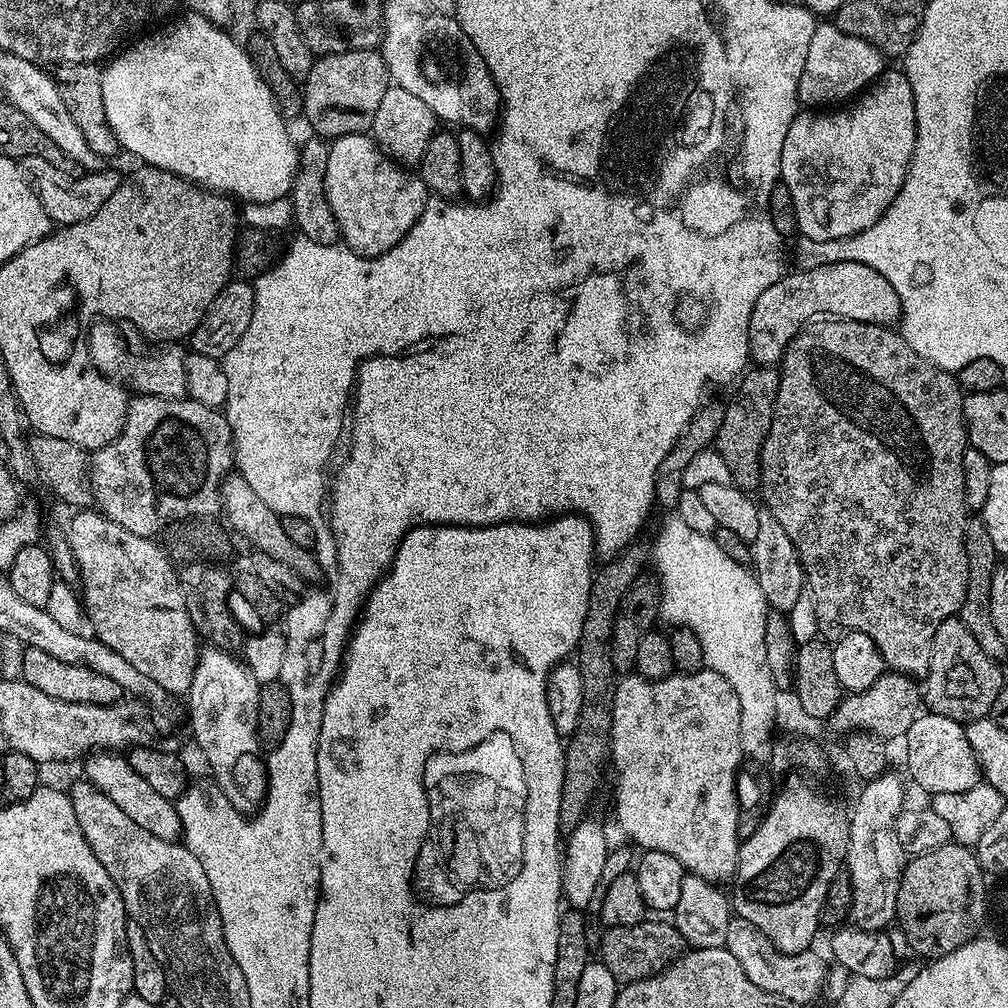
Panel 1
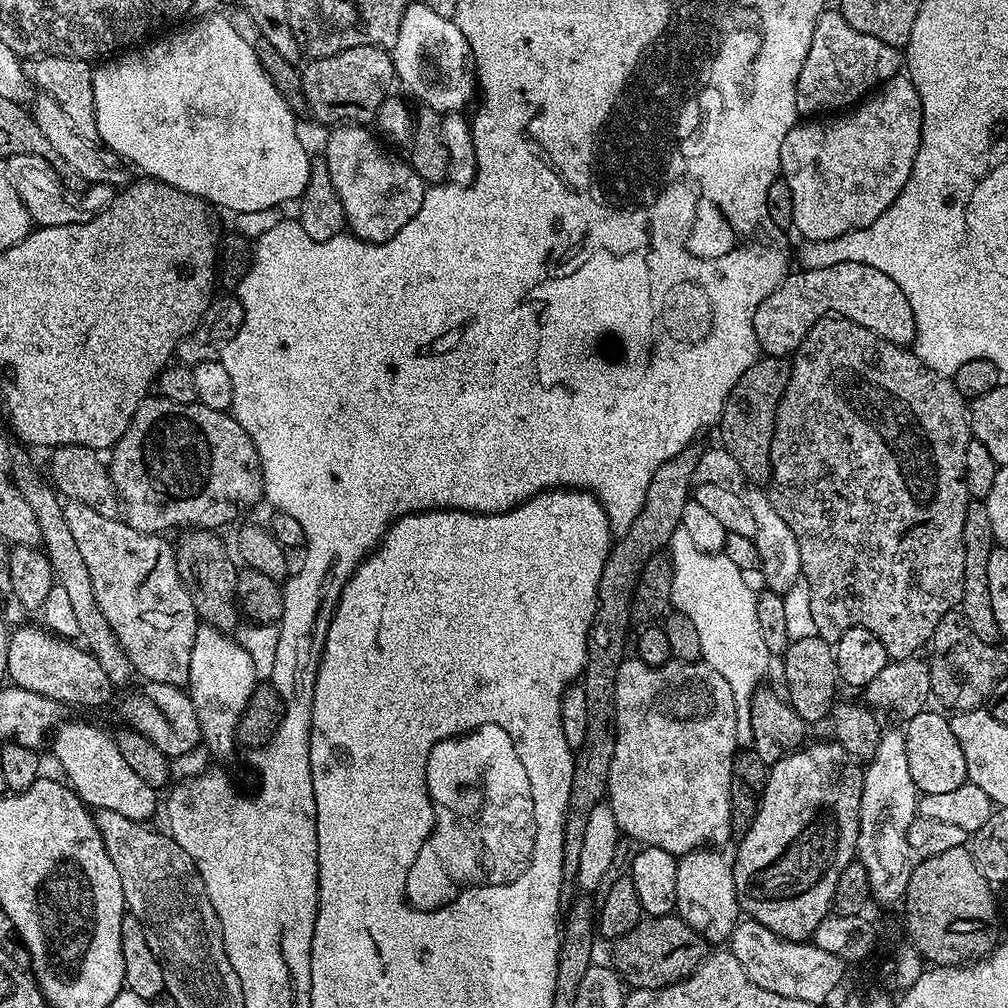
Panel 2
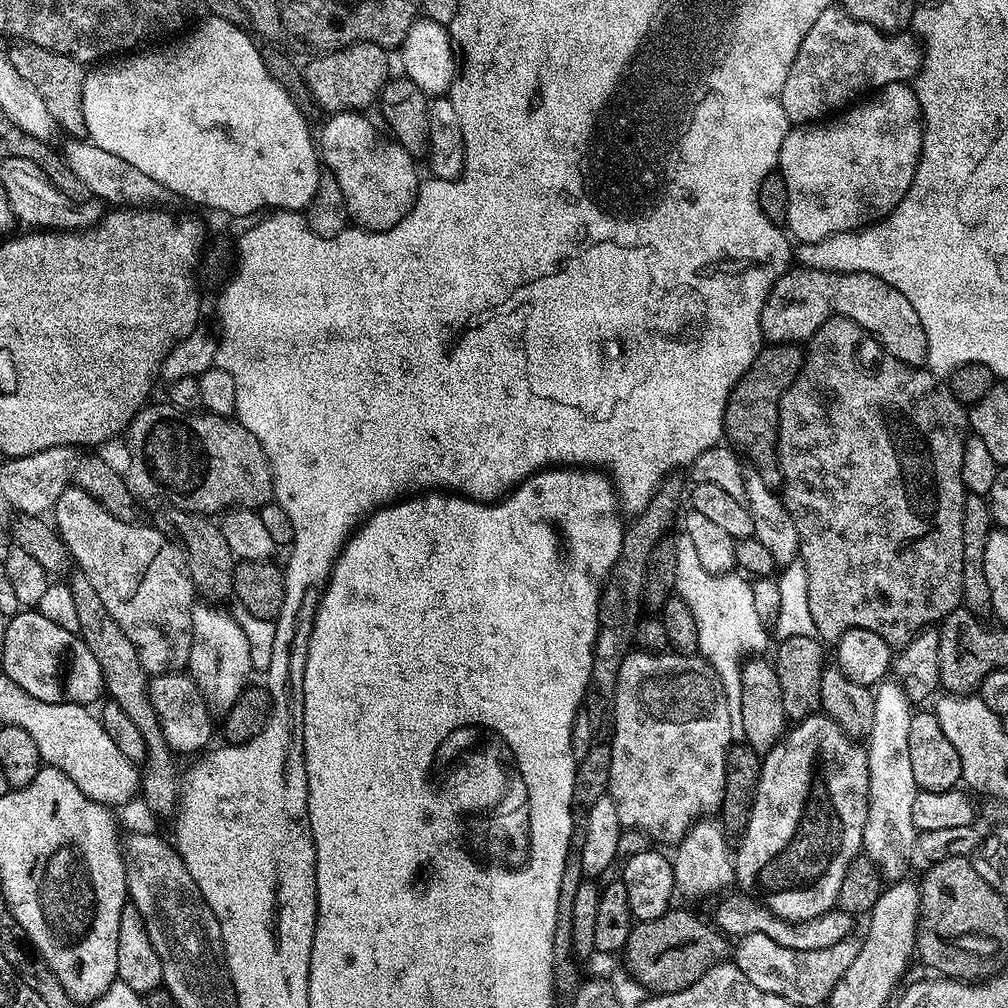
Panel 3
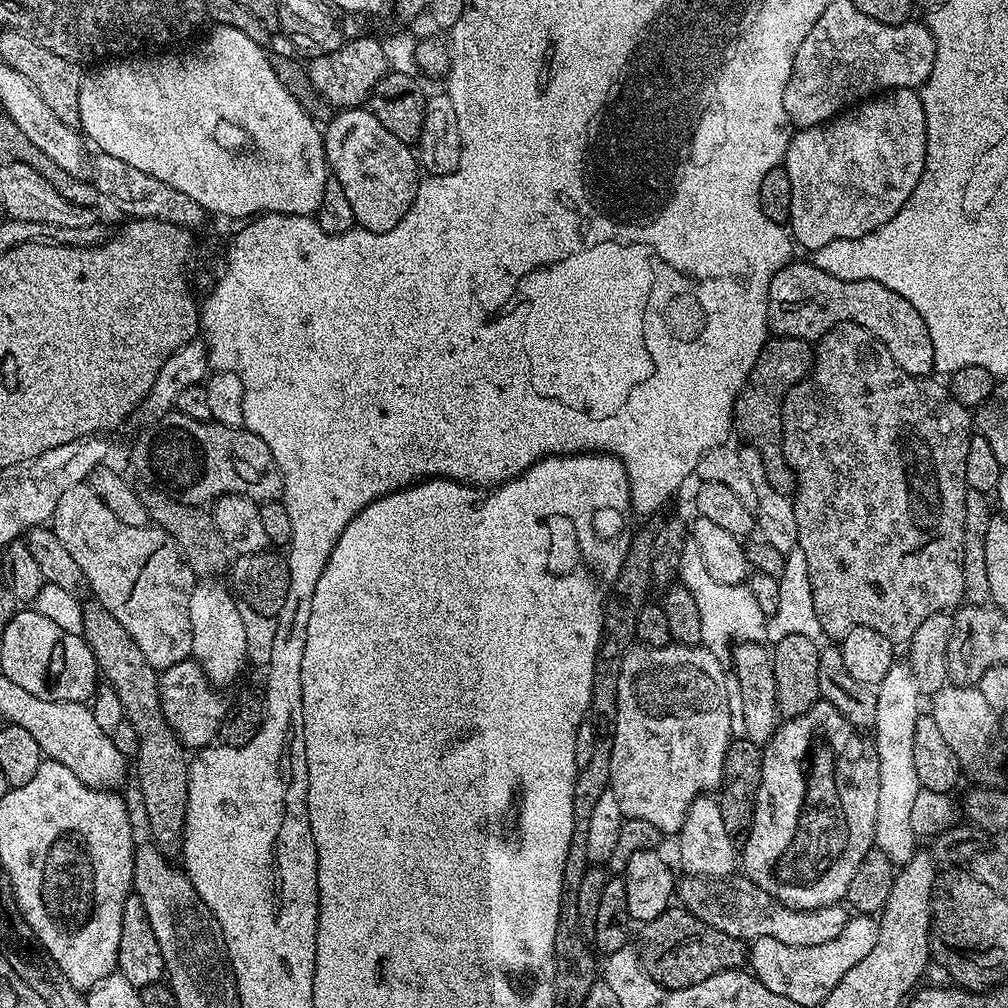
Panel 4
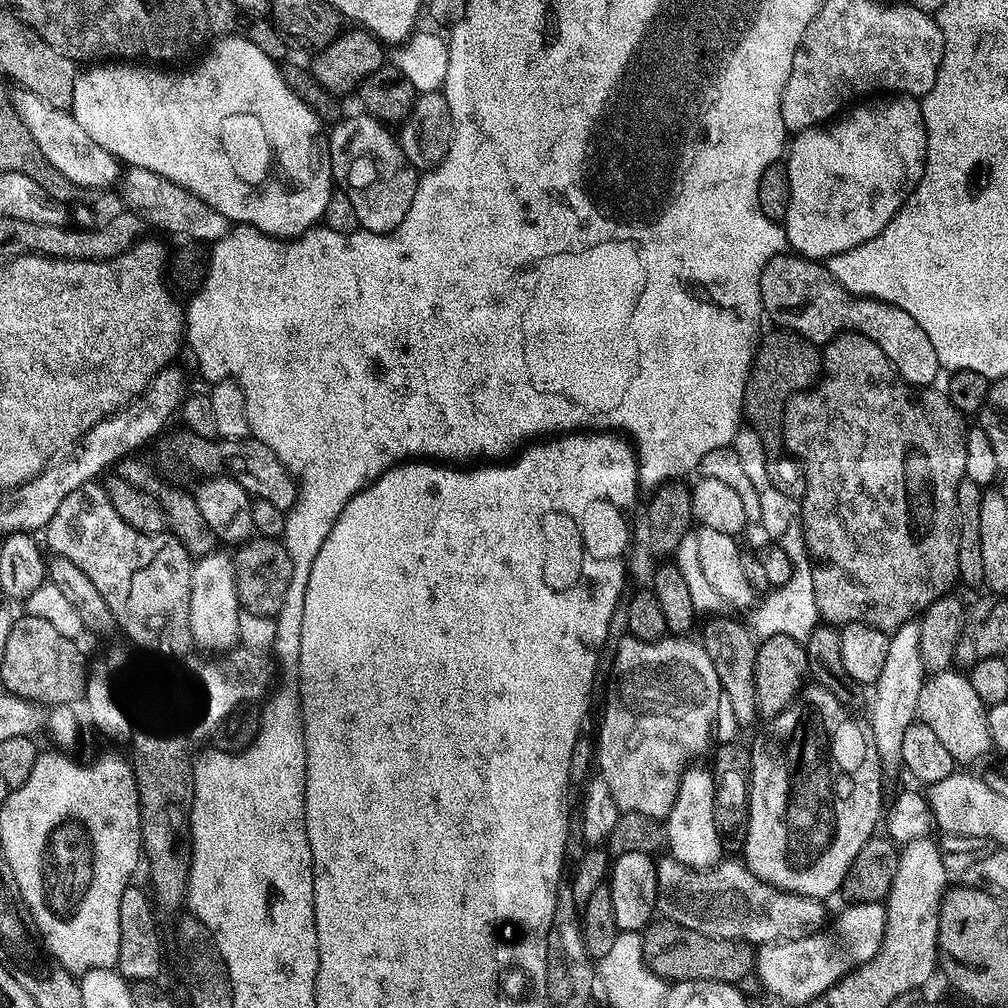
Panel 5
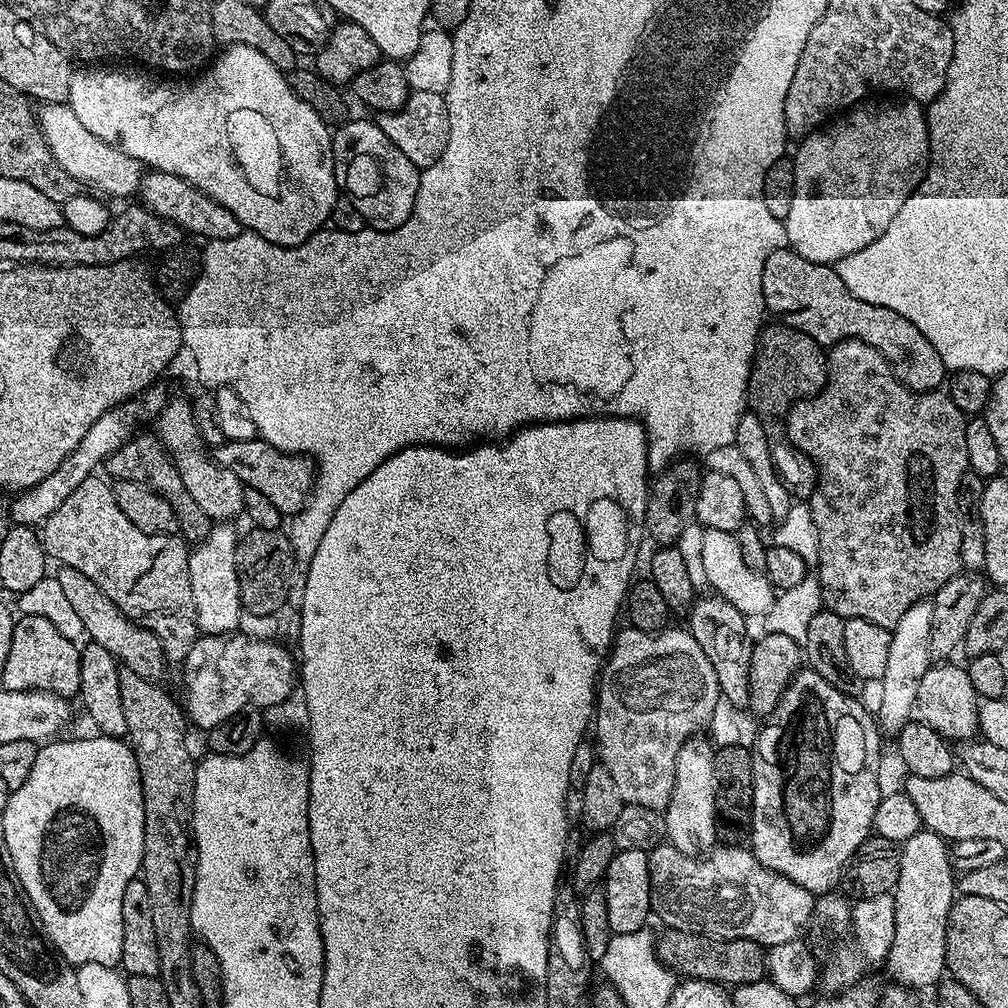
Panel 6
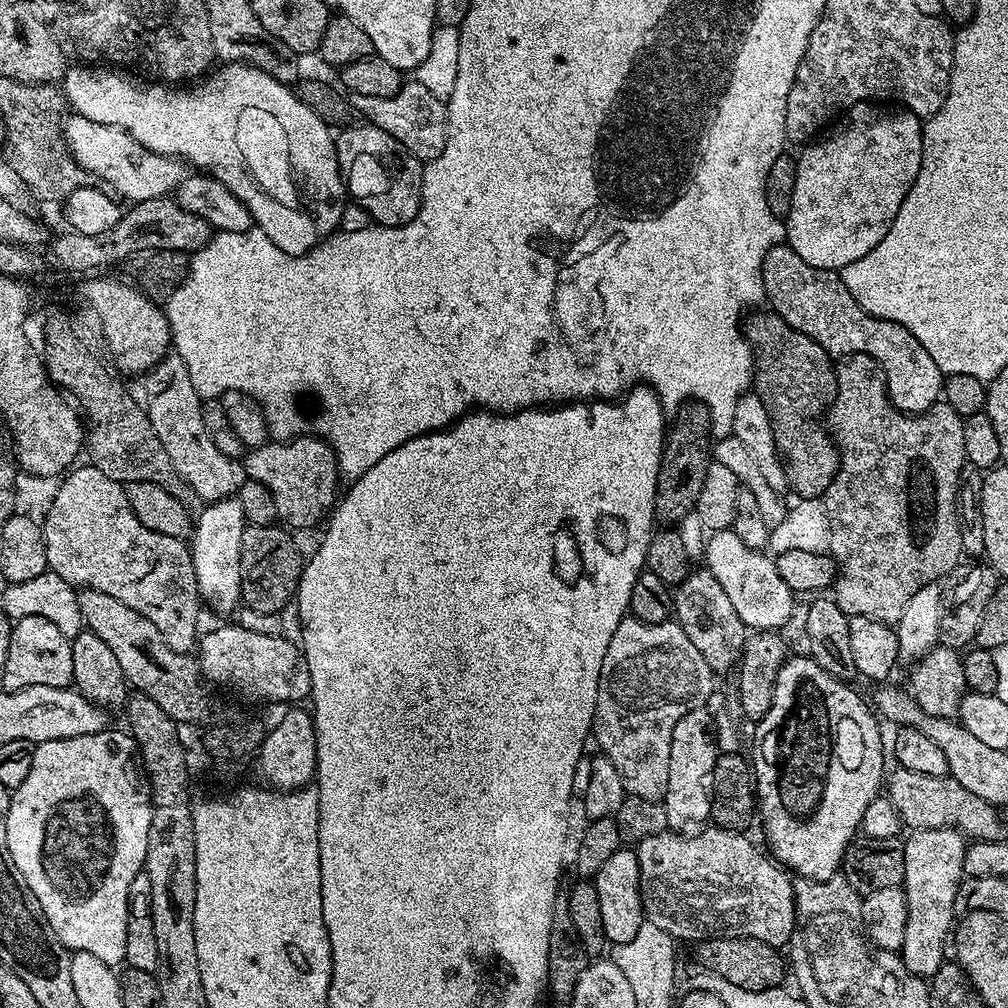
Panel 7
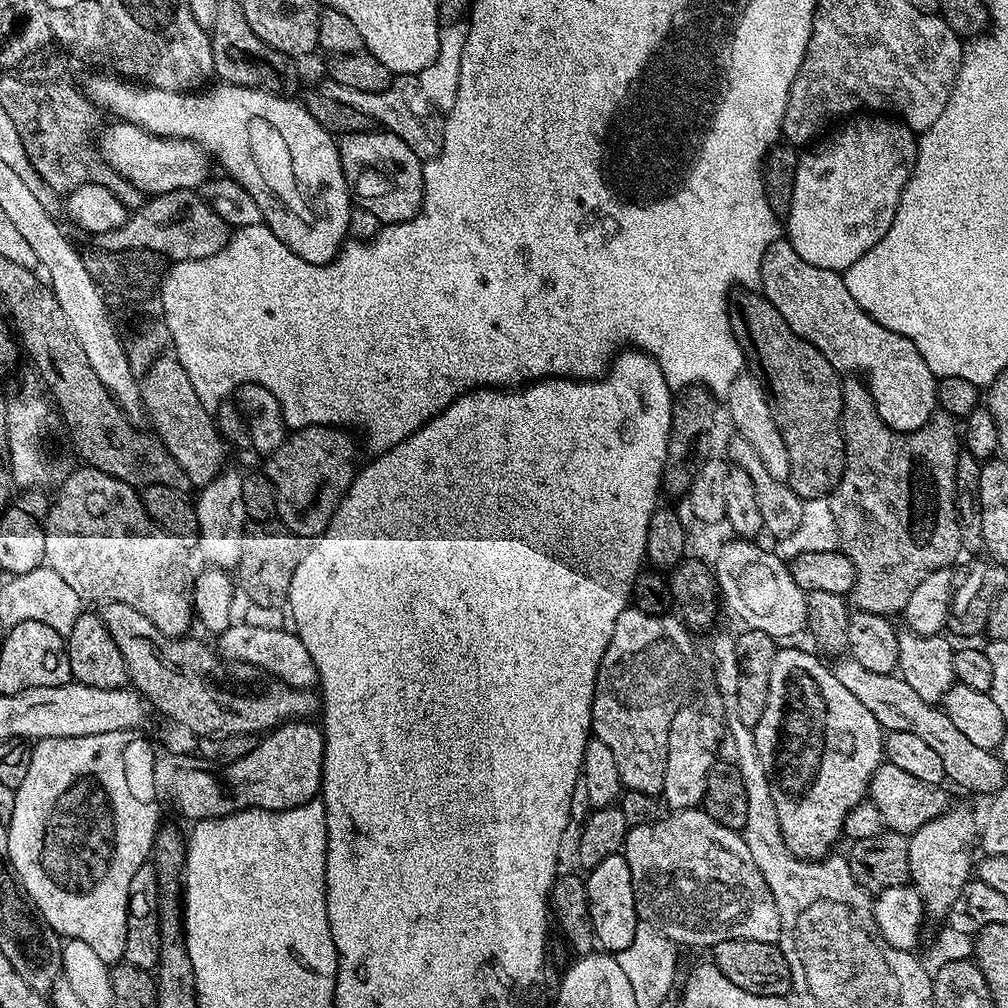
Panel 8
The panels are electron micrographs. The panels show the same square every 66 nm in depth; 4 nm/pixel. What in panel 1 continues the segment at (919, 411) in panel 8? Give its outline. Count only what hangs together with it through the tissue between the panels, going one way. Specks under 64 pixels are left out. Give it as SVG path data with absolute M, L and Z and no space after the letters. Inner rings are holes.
M830 262L826 266L814 266L814 270L789 271L754 302L748 327L749 357L760 366L779 365L792 339L817 318L827 316L892 326L900 319L898 294L878 270L858 262Z

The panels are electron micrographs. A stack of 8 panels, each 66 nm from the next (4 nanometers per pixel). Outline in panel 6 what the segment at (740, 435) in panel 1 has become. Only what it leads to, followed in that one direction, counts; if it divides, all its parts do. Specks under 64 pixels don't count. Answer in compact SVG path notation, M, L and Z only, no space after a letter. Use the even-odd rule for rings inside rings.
M779 322L769 323L761 331L756 355L752 357L752 373L748 375L746 404L751 415L757 416L762 422L762 430L766 430L776 473L796 498L811 497L812 491L816 489L816 466L786 439L788 409L797 400L821 392L826 381L828 357L821 344L814 342L814 338L794 330L789 324Z

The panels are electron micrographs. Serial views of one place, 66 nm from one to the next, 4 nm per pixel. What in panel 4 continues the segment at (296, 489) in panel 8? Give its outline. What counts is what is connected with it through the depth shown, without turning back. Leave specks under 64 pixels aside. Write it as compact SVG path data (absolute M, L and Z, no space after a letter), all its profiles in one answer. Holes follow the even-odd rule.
M173 410L164 413L163 416L157 416L151 421L149 428L144 428L140 432L140 437L136 440L136 445L132 448L132 464L136 467L136 472L145 480L146 483L152 484L153 489L159 490L176 500L181 500L183 504L195 504L197 506L208 506L220 499L222 496L245 496L257 502L266 500L280 500L284 491L284 479L278 470L278 466L274 462L274 454L270 454L270 446L266 446L266 442L262 442L262 438L258 438L258 434L249 432L247 428L231 428L217 424L215 420L195 420L187 414Z

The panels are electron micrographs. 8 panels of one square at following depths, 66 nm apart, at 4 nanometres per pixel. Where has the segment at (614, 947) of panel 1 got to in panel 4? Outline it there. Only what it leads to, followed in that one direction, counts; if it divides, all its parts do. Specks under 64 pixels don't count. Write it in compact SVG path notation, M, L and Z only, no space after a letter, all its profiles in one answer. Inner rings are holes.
M669 906L639 930L640 965L646 975L664 990L693 987L716 972L739 969L746 960L745 941L722 934L714 926L706 926L706 922L694 918L679 906Z

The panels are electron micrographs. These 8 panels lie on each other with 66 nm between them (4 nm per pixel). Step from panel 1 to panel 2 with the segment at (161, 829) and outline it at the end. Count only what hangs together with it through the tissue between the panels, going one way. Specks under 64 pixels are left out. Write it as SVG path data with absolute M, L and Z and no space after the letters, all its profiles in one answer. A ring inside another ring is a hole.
M72 720L61 723L51 733L52 752L60 759L63 779L73 792L92 810L114 810L131 820L151 821L156 812L157 789L152 788L122 758L116 745L116 737L110 731L103 732L96 724L87 724L84 720Z

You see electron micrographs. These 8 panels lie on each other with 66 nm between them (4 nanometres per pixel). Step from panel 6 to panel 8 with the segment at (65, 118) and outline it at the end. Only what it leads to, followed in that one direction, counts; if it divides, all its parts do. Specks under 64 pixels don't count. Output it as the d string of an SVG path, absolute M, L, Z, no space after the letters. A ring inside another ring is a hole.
M112 122L112 125L102 132L98 136L101 158L115 172L122 174L122 178L138 186L138 190L145 194L173 192L179 188L196 190L209 179L210 156L199 144L189 140L174 140L171 136L155 136L136 124L123 122Z

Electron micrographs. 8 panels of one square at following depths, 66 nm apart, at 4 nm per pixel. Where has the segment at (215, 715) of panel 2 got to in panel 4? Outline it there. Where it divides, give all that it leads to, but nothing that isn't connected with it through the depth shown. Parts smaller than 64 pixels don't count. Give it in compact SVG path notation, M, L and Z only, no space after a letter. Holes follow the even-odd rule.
M216 578L201 579L190 594L191 659L213 686L230 683L248 660L246 629L242 627L242 614L238 614L237 599L227 583L218 581Z

